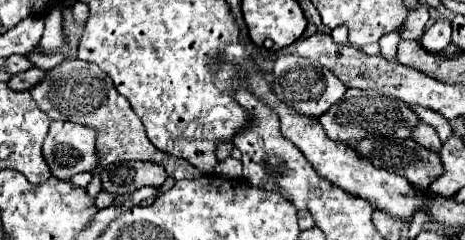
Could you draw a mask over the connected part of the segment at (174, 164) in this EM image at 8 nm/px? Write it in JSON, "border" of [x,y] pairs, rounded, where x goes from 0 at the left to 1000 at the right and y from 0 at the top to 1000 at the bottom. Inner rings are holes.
{"border":[[[140,242],[127,275],[101,292],[97,325],[84,350],[75,350],[62,383],[80,425],[84,458],[97,467],[110,500],[148,500],[209,542],[209,625],[217,692],[243,683],[252,667],[320,667],[346,683],[359,708],[359,725],[376,750],[432,733],[432,717],[406,675],[351,642],[320,592],[312,525],[295,492],[295,475],[286,475],[286,450],[277,442],[273,408],[252,392],[243,333],[209,267],[174,258],[170,242]]]}

